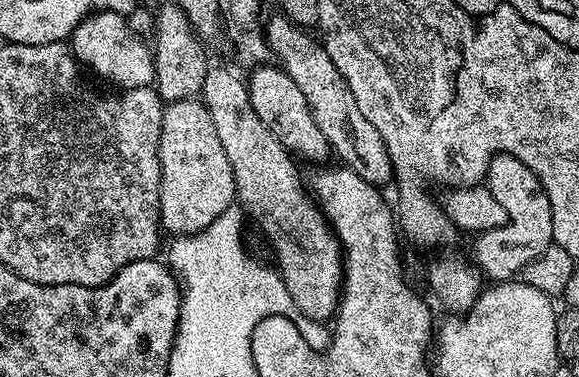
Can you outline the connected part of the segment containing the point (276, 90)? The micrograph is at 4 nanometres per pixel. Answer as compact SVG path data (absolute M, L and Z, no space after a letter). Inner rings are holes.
M258 65L254 69L258 70L247 78L249 100L251 108L255 108L255 116L259 116L263 124L267 124L270 132L283 143L290 154L298 159L306 158L309 162L321 162L317 164L328 163L331 158L329 141L327 136L323 136L323 132L319 132L319 124L315 124L315 116L311 116L311 108L307 108L303 92L299 92L295 80L291 80L291 76L280 65L265 65Z

